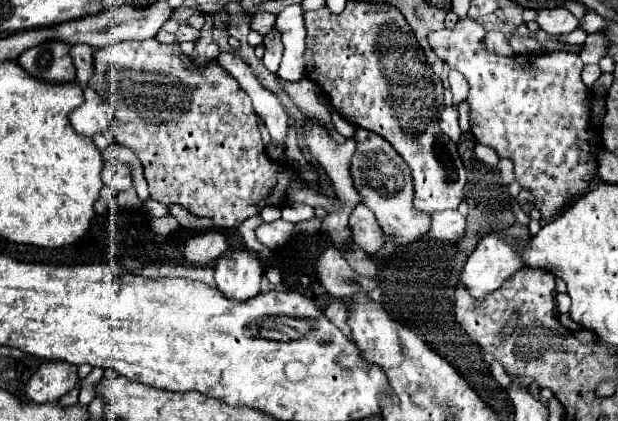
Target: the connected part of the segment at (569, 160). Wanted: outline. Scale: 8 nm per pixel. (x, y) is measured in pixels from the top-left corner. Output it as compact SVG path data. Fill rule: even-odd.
M466 17L456 23L454 29L440 29L428 33L428 43L432 51L448 63L450 69L460 71L468 85L470 93L466 103L470 107L470 133L482 145L492 147L500 159L510 159L514 163L514 175L522 189L528 189L536 197L536 209L542 219L550 219L560 213L560 209L572 203L576 197L584 195L590 189L590 183L596 179L598 169L598 145L602 143L599 132L590 127L590 87L580 79L584 63L578 53L556 51L548 55L514 55L500 57L484 45L486 31L484 27Z

